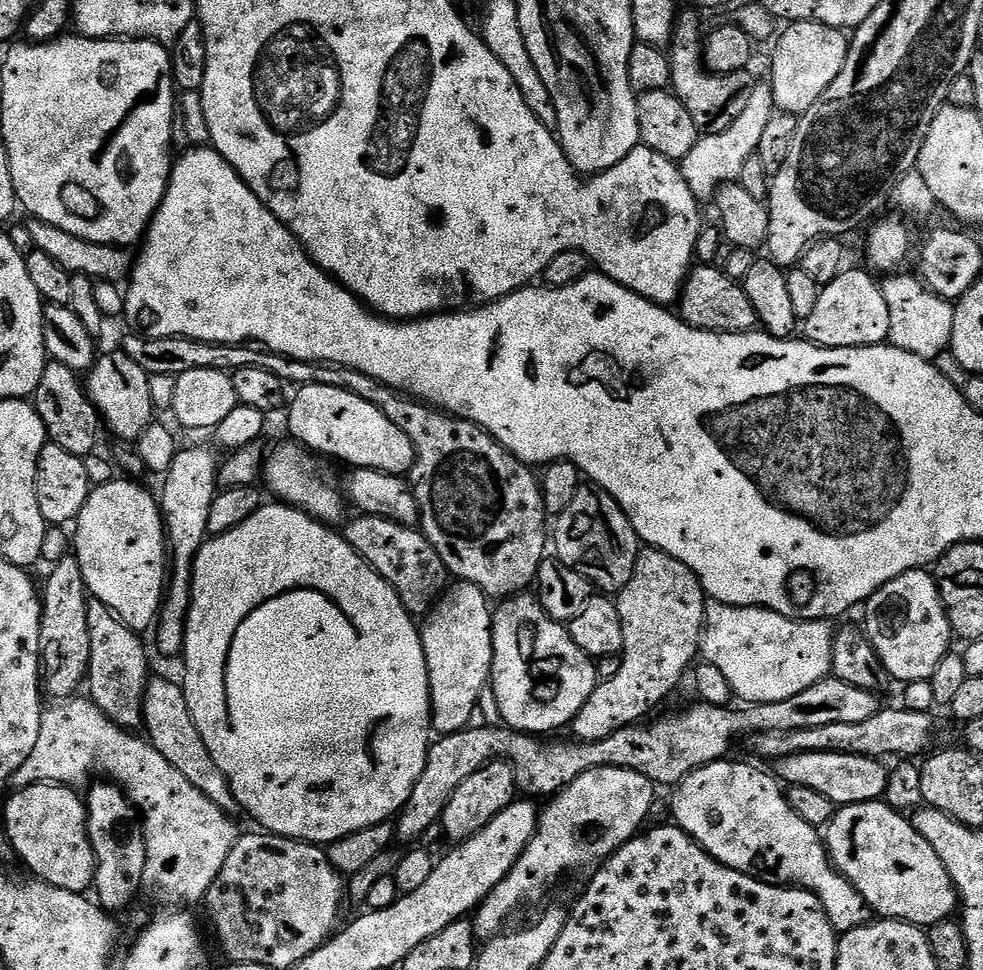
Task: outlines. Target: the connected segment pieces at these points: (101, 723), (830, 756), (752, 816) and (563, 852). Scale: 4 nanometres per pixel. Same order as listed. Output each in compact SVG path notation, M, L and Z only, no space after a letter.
M73 698L71 700L61 700L53 703L53 708L45 707L40 717L40 729L38 730L38 742L34 742L34 750L30 750L30 758L26 758L26 762L22 762L22 766L14 777L17 785L23 786L26 784L59 784L61 786L80 786L76 784L87 785L93 779L92 772L100 771L101 777L107 778L111 783L116 784L123 790L128 801L134 805L137 812L140 813L144 822L144 833L146 834L146 874L144 875L147 887L153 888L156 892L161 892L166 899L169 900L169 905L172 906L192 906L188 904L199 905L207 896L210 886L214 882L214 878L218 878L218 870L222 870L222 865L226 863L226 858L230 858L230 850L234 850L238 839L238 831L236 832L236 824L231 815L223 812L218 806L214 806L214 802L210 802L210 798L206 798L206 794L202 794L202 790L198 790L198 786L193 786L192 783L181 774L174 766L170 766L170 762L166 762L166 758L162 758L162 754L158 754L158 750L154 750L154 746L148 743L147 739L140 740L127 728L120 728L114 722L110 722L106 718L106 714L102 714L102 710L98 710L98 706L90 698Z
M806 751L777 761L776 774L787 785L809 787L818 794L825 794L832 804L846 806L881 799L887 793L889 771L881 764L879 759L870 756Z
M728 758L716 760L691 772L675 785L676 797L670 800L670 816L675 827L691 836L727 868L759 877L770 884L795 886L812 892L822 902L837 933L843 934L869 923L868 903L832 865L825 837L810 826L810 822L802 822L802 818L790 810L781 781L775 775L767 776L760 768L731 764L730 761Z
M599 768L582 774L582 778L574 778L574 782L570 782L570 786L566 786L545 803L548 805L539 813L538 830L534 834L534 838L530 838L526 850L522 850L522 854L510 870L510 874L506 874L506 878L502 878L502 882L498 882L498 886L494 886L492 893L476 909L474 927L477 937L481 941L487 942L493 936L500 935L505 931L507 924L504 923L527 900L542 899L544 892L550 891L555 886L559 876L568 876L571 872L584 872L587 868L595 869L622 845L627 844L645 827L644 819L647 821L651 817L653 807L658 800L655 791L657 792L657 789L651 780L647 780L645 776L634 770L625 768Z

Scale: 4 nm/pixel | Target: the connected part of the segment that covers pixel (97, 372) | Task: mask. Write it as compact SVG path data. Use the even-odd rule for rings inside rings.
M122 350L99 357L86 376L88 396L100 412L100 419L120 440L134 442L154 422L149 374Z

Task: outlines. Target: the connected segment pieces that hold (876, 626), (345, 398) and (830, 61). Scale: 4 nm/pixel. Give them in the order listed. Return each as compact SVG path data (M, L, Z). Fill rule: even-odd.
M928 570L907 572L879 588L874 595L863 605L864 621L862 627L868 633L868 641L878 650L878 658L892 675L893 681L909 684L915 680L931 680L934 670L938 670L938 662L949 655L948 648L954 641L954 633L950 626L948 611L940 597L940 587L936 584L935 575Z
M306 384L295 392L296 397L293 400L291 397L286 408L288 432L292 435L289 437L295 443L321 457L333 456L352 468L369 468L403 477L411 473L416 461L414 442L378 406L334 386Z
M798 20L787 25L775 41L776 49L772 52L772 77L770 83L774 102L781 113L799 117L838 78L842 66L846 66L846 54L850 43L849 37L839 28L831 28L818 22Z

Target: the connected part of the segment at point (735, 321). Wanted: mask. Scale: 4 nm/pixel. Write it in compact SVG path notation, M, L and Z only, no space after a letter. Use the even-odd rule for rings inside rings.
M697 263L689 272L684 288L680 291L678 315L690 327L707 332L751 332L758 324L754 305L746 295L743 283L734 283L723 268L716 268L712 264Z

